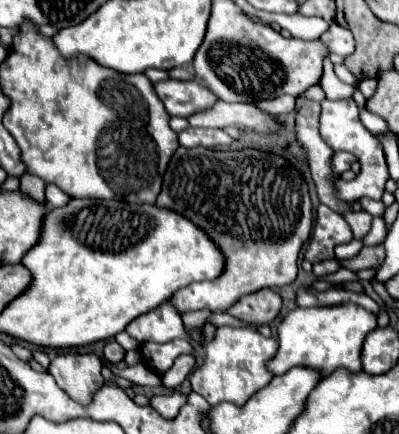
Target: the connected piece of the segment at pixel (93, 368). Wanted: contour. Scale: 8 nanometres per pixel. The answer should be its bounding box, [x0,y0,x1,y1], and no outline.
[48,354,104,406]

